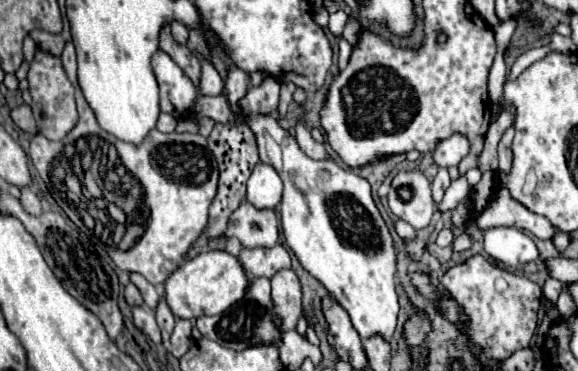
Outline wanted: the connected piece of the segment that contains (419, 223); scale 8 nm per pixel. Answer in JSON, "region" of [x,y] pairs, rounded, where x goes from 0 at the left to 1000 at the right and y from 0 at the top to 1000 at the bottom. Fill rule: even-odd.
{"region":[[[727,458],[689,464],[678,485],[671,550],[692,593],[706,598],[720,620],[737,615],[751,577],[740,480]]]}

